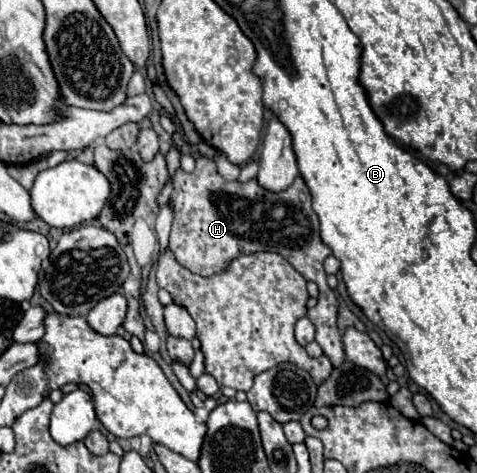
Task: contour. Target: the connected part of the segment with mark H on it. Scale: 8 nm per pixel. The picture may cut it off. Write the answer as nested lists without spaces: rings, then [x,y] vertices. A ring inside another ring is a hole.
[[[198,157],[196,169],[186,173],[178,169],[172,179],[174,191],[170,203],[174,209],[174,225],[170,233],[170,251],[176,261],[196,275],[220,273],[226,263],[242,253],[272,251],[286,257],[294,269],[298,269],[306,281],[314,281],[320,289],[318,305],[308,309],[308,317],[316,327],[316,341],[320,343],[332,365],[338,367],[344,361],[342,337],[336,327],[338,299],[326,283],[324,259],[332,249],[320,239],[318,215],[312,209],[310,191],[302,177],[296,177],[288,191],[268,191],[256,179],[248,183],[226,181],[218,175],[214,159]]]

